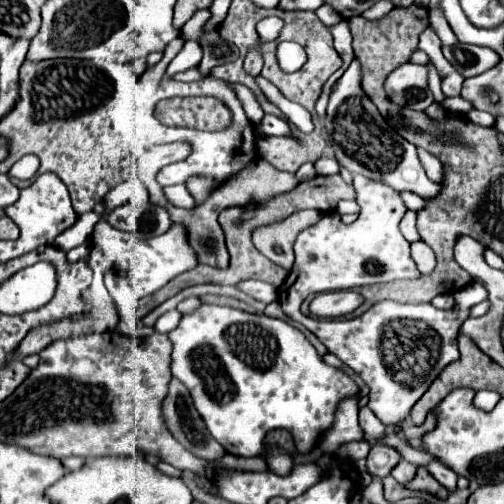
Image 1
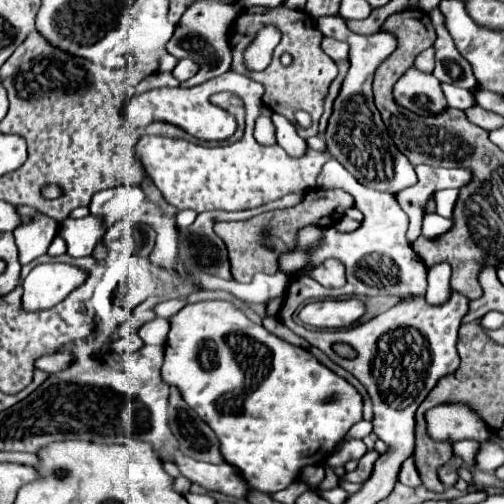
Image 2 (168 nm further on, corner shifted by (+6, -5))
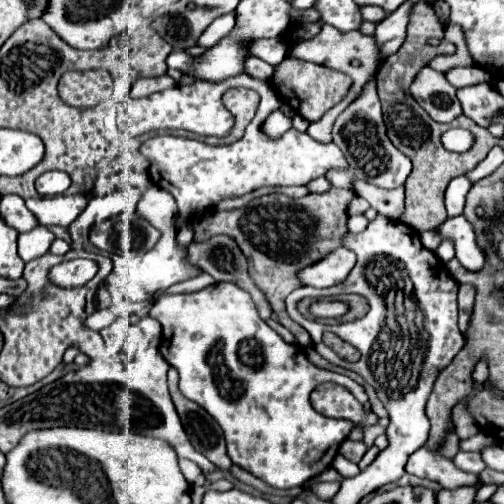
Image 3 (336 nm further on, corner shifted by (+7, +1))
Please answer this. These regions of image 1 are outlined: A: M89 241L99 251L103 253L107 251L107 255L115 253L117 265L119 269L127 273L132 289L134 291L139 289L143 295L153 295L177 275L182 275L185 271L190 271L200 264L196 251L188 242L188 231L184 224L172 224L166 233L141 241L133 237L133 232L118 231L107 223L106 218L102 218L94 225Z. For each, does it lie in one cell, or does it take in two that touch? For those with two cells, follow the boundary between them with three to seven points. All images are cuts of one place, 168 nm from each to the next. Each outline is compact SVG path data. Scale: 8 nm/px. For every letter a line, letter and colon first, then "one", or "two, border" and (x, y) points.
A: one

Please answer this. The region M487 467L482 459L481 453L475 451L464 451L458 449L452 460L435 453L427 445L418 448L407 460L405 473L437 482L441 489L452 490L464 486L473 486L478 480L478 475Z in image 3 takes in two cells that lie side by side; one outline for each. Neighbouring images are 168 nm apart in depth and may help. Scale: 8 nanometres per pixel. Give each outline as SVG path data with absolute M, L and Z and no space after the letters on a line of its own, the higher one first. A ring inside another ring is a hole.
M427 445L410 455L405 473L437 482L441 489L447 490L473 486L479 480L478 475L461 471L451 459L441 456L441 453L432 452Z
M458 449L458 453L452 458L452 462L461 471L476 475L479 475L487 467L482 459L481 453L464 451L462 449Z

